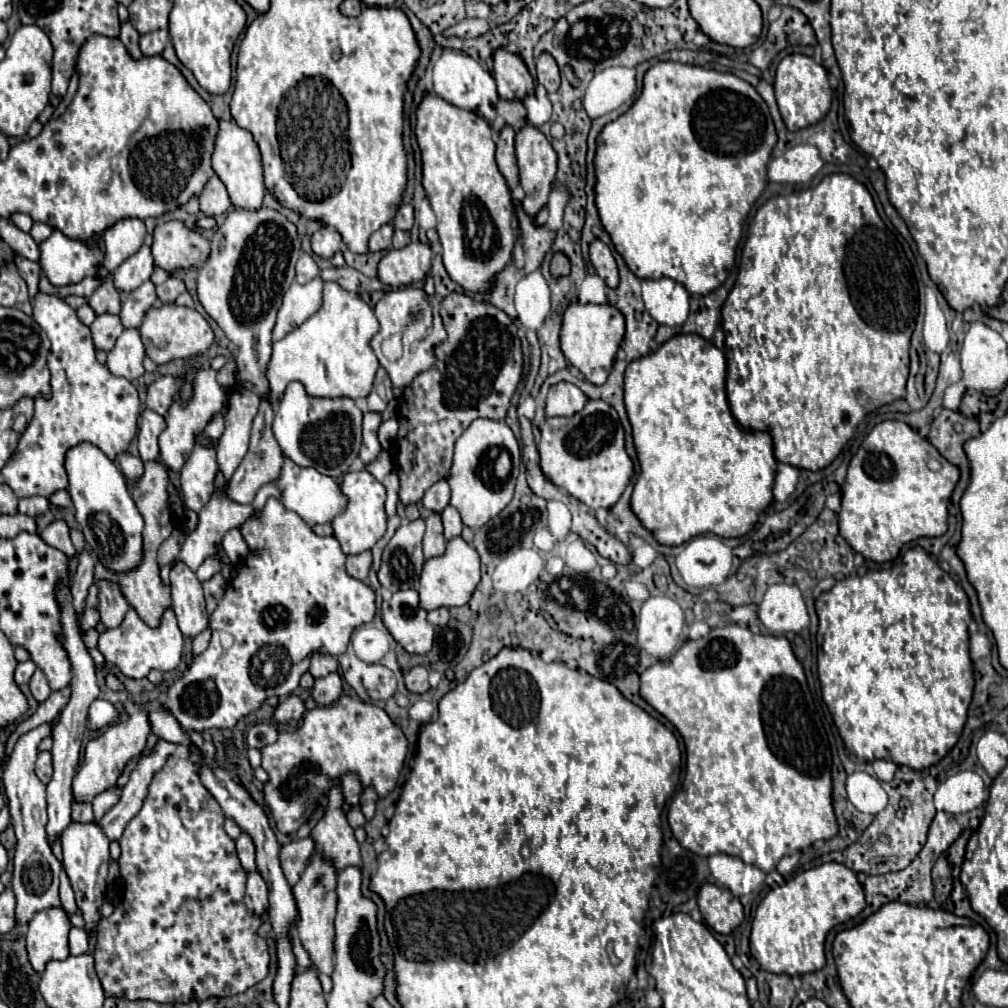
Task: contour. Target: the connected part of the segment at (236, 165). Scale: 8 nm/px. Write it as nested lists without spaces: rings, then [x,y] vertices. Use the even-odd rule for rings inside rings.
[[[219,121],[219,135],[215,139],[215,151],[213,151],[213,169],[219,175],[219,179],[225,183],[231,203],[235,207],[247,211],[257,211],[263,207],[265,185],[263,185],[261,153],[253,135],[237,127],[235,121]]]

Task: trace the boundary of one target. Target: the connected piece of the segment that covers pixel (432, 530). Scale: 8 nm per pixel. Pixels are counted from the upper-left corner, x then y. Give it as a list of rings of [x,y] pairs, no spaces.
[[[431,515],[427,521],[427,531],[425,531],[425,537],[423,537],[423,555],[425,559],[431,559],[431,557],[439,557],[445,553],[445,537],[443,537],[443,525],[441,525],[441,519],[439,515]]]

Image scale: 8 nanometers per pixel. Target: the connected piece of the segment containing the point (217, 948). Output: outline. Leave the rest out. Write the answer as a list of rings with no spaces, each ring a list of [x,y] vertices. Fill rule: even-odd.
[[[171,755],[167,759],[167,763],[163,765],[163,769],[159,773],[155,773],[155,777],[153,777],[153,781],[149,785],[149,793],[147,793],[147,797],[143,801],[141,811],[129,821],[129,825],[125,827],[125,833],[123,833],[123,837],[119,841],[119,845],[121,845],[119,895],[115,899],[113,915],[101,919],[101,923],[99,923],[97,945],[95,945],[95,969],[97,969],[99,981],[101,981],[101,985],[103,985],[107,995],[125,997],[125,999],[131,999],[131,1001],[135,1001],[135,999],[151,999],[151,1001],[157,1001],[157,1003],[187,1003],[193,993],[197,995],[199,1001],[205,1001],[205,999],[209,999],[213,995],[215,997],[233,997],[237,993],[247,991],[249,987],[253,987],[261,979],[265,979],[265,975],[269,971],[269,951],[267,951],[265,939],[261,939],[257,935],[257,929],[265,921],[265,915],[263,917],[253,917],[247,911],[245,903],[243,903],[247,875],[245,875],[243,867],[239,865],[237,851],[235,851],[235,841],[225,833],[223,821],[225,821],[225,815],[223,815],[221,807],[217,805],[217,801],[201,785],[197,769],[195,769],[195,763],[191,759],[181,759],[177,755]]]

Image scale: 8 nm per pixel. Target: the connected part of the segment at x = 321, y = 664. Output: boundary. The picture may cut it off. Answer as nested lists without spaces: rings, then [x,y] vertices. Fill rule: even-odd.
[[[313,653],[311,655],[311,667],[309,667],[309,673],[319,679],[319,677],[325,677],[333,671],[337,671],[339,663],[333,655],[325,655],[325,653]]]

